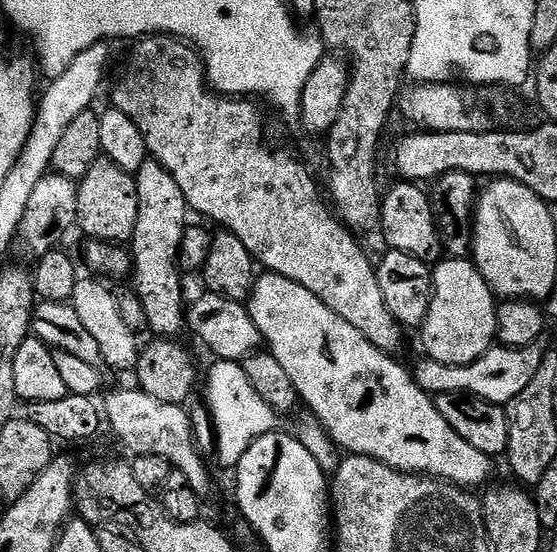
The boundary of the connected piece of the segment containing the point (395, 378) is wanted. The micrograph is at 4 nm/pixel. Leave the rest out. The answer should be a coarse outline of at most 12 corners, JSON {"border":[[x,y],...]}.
{"border":[[264,273],[246,306],[345,452],[455,487],[493,460],[310,289]]}

